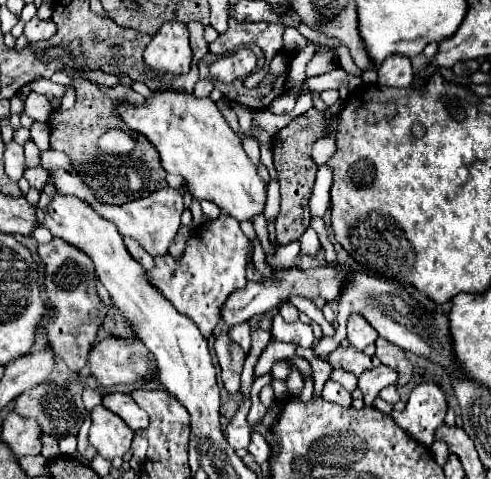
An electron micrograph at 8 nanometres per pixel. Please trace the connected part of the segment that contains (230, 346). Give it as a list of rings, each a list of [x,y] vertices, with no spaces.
[[[226,333],[216,337],[214,349],[216,349],[216,357],[218,357],[220,367],[222,367],[224,389],[228,393],[238,393],[238,387],[240,387],[238,379],[242,375],[242,365],[244,365],[246,353],[242,351],[242,347],[238,347],[236,343],[232,343]]]

